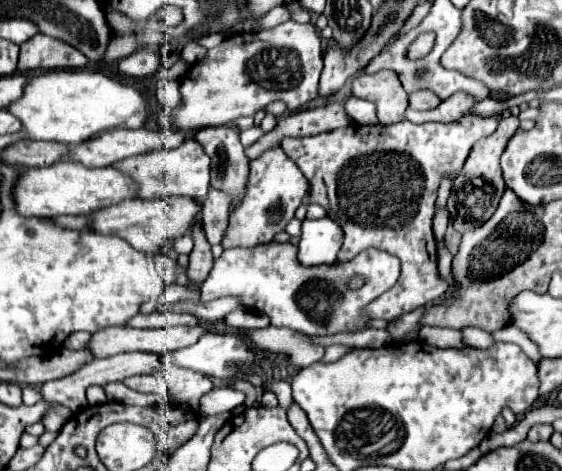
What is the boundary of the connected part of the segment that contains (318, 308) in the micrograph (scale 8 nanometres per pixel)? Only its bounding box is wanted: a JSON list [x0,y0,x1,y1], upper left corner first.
[200,243,400,337]

